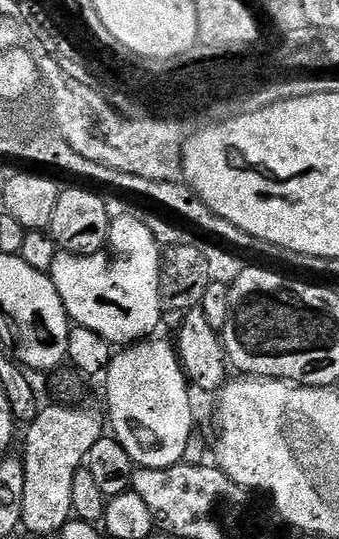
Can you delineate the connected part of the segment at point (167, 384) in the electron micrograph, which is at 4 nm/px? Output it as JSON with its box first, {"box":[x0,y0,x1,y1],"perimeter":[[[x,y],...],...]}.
{"box":[106,339,194,469],"perimeter":[[[143,339],[119,348],[111,356],[106,380],[108,425],[135,466],[144,469],[167,469],[179,464],[194,433],[194,409],[190,406],[191,386],[173,344]]]}

